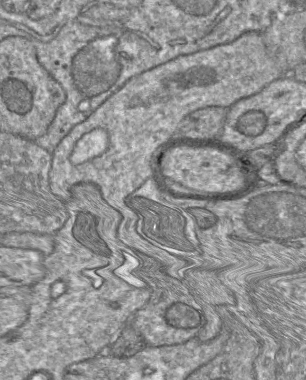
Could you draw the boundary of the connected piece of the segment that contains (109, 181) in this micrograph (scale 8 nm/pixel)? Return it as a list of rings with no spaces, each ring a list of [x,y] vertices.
[[[260,32],[244,33],[233,42],[215,46],[193,54],[179,56],[167,63],[130,79],[119,91],[109,97],[86,120],[75,125],[52,152],[52,165],[49,174],[51,193],[63,201],[69,199],[69,190],[75,184],[90,182],[95,184],[109,205],[108,217],[99,228],[99,235],[108,247],[108,255],[118,252],[116,239],[119,213],[127,196],[141,187],[148,179],[159,185],[163,180],[162,161],[171,146],[185,135],[177,130],[192,112],[206,107],[229,108],[237,101],[260,92],[272,81],[290,75],[284,73],[268,54]]]

